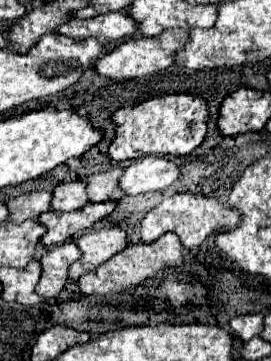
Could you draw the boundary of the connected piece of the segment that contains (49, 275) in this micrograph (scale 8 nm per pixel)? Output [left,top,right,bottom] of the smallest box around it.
[36,242,82,298]

